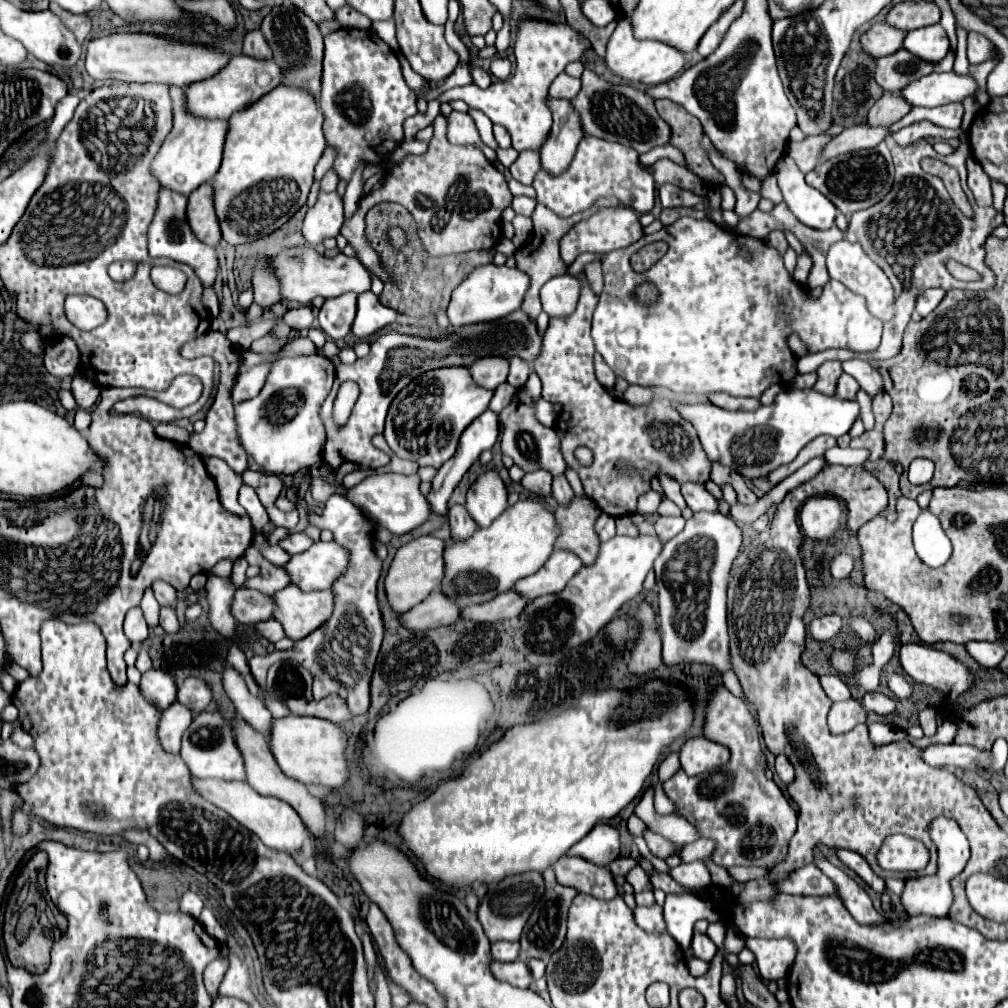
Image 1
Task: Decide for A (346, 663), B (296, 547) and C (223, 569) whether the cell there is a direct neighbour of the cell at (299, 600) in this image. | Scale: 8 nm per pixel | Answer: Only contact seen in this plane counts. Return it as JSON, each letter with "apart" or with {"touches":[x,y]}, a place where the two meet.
{"A":{"touches":[324,623]},"B":"apart","C":"apart"}

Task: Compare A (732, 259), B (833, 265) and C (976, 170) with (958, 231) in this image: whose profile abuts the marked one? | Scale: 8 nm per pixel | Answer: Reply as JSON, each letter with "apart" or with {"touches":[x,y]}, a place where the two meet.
{"A":{"touches":[852,349]},"B":{"touches":[881,269]},"C":{"touches":[969,186]}}

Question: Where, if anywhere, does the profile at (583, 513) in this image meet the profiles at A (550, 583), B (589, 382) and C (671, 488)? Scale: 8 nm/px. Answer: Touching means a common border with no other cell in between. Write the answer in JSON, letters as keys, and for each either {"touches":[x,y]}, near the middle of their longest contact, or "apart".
{"A":{"touches":[571,551]},"B":{"touches":[594,502]},"C":"apart"}

